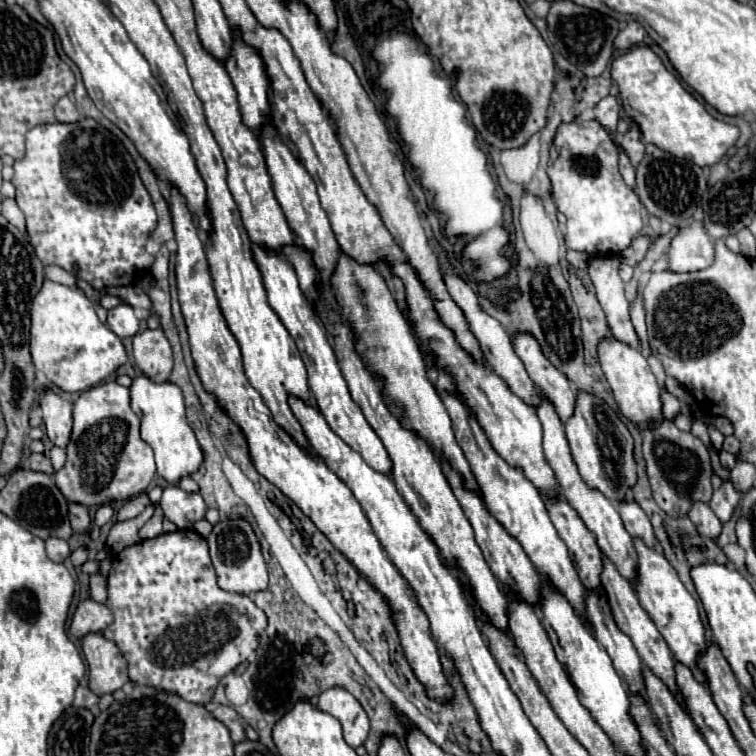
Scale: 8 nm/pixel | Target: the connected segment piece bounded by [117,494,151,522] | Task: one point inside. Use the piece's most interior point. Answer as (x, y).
(134, 507)

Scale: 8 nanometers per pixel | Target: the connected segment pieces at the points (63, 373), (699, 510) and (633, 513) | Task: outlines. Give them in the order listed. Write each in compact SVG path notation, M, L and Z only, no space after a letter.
M45 280L31 308L31 358L49 382L65 392L83 392L109 378L127 362L127 352L117 334L113 334L95 314L89 298L69 286Z
M695 504L695 508L691 508L691 512L689 512L689 520L695 524L697 532L703 538L711 538L711 540L719 538L719 534L721 534L721 522L711 512L709 504Z
M621 502L617 504L617 510L621 514L621 520L625 524L625 530L633 536L633 538L639 538L643 540L645 546L649 548L655 548L657 544L657 538L653 534L653 526L647 518L647 514L639 508L637 502Z

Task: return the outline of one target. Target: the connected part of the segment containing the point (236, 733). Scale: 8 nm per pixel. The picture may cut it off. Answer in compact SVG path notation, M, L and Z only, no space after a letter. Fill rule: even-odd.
M217 706L211 714L213 714L213 718L217 718L219 722L223 722L223 724L227 726L227 730L231 732L231 738L233 738L235 742L245 740L243 724L239 722L239 716L237 716L237 712L235 712L233 708L229 708L229 706Z

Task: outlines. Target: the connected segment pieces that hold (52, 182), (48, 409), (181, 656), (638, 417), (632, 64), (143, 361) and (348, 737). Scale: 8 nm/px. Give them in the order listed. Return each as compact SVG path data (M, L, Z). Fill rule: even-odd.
M83 118L75 124L35 126L27 132L27 154L13 164L13 170L11 182L17 188L15 198L27 220L27 238L45 266L57 264L73 272L77 264L85 282L93 288L109 288L133 284L135 276L153 264L153 256L145 250L145 242L157 226L151 196L121 140L93 118Z
M45 390L41 394L41 410L43 410L43 422L45 422L45 428L47 428L49 440L55 446L65 448L69 444L69 436L71 436L73 404L63 400L57 392Z
M175 530L153 540L141 540L113 560L107 576L107 608L113 612L113 624L103 636L117 644L129 664L129 680L155 686L193 704L207 704L217 684L259 648L259 638L267 628L267 616L247 596L223 592L217 584L215 568L209 558L207 540L195 530Z
M607 338L603 340L603 344L599 344L599 362L623 416L637 426L659 426L663 422L661 388L641 352L637 348L619 344L619 340L615 338Z
M637 46L621 54L611 66L613 82L619 86L625 112L639 120L643 142L655 144L673 156L687 158L699 166L717 164L737 142L739 128L713 118L707 108L687 92L677 76L669 72L649 46Z
M161 328L145 330L133 336L133 358L141 374L145 374L149 380L157 384L169 380L173 370L173 356L171 344Z
M329 688L325 690L319 700L317 708L335 716L343 726L343 738L349 746L357 748L367 740L369 734L369 720L361 704L349 694L345 688Z

